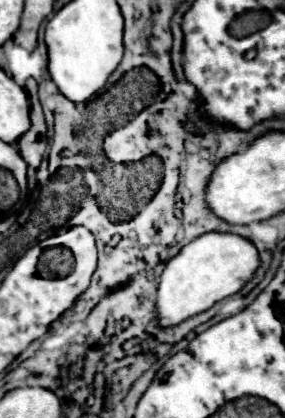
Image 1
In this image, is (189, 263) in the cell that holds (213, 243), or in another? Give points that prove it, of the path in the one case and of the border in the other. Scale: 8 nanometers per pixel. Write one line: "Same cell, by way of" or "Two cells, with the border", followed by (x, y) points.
Same cell, by way of (201, 255)

